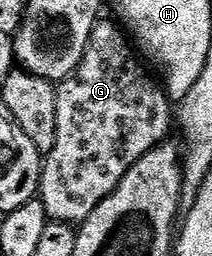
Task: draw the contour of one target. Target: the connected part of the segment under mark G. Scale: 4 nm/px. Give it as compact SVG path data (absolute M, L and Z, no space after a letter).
M106 18L96 23L77 70L55 89L57 142L42 161L37 196L42 200L48 217L60 224L82 225L89 214L93 214L93 210L97 210L97 206L117 190L132 166L170 137L167 135L171 132L171 124L173 128L172 101L157 80L155 85L154 78L143 69L144 61L129 43L124 29L118 23L112 23Z

